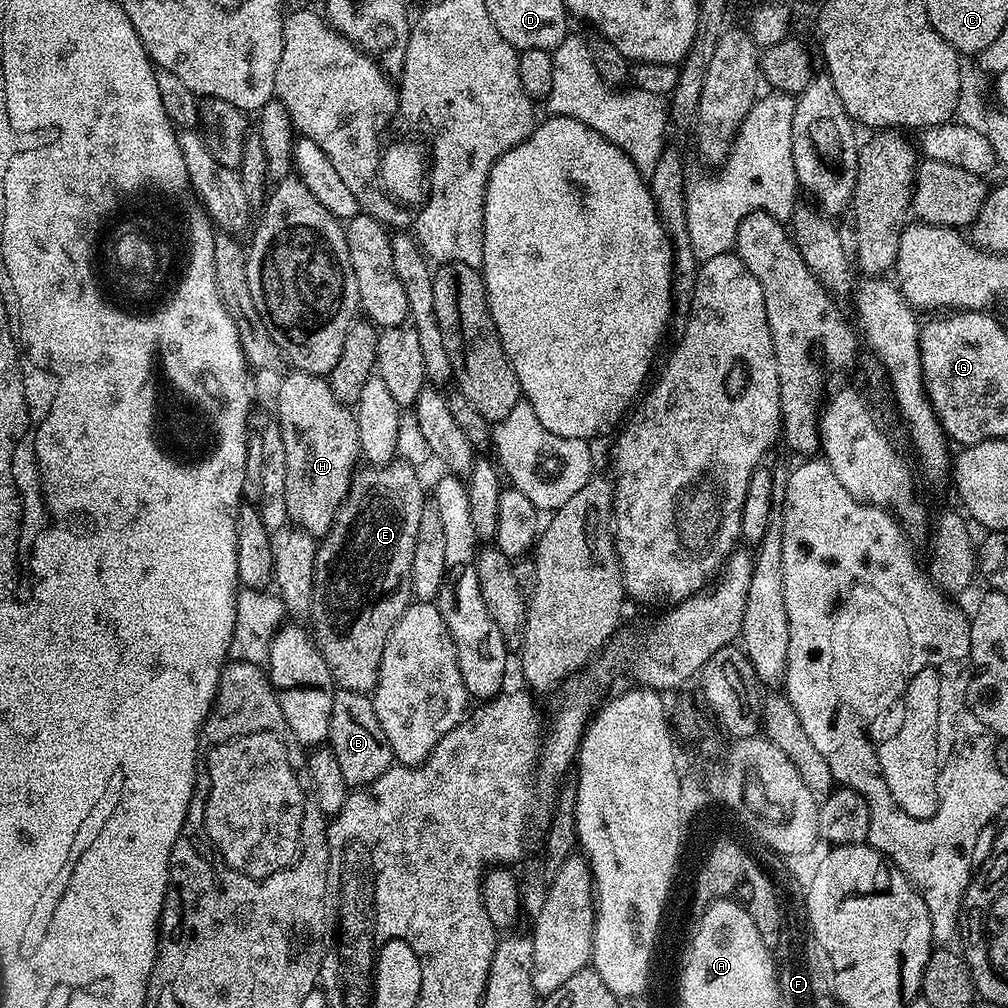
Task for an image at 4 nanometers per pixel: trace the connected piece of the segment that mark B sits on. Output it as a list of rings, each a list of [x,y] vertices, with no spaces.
[[[345,688],[333,691],[327,743],[338,758],[349,789],[364,788],[370,782],[382,778],[382,774],[386,774],[386,770],[393,767],[394,757],[390,742],[386,738],[386,730],[382,730],[382,722],[378,722],[371,695],[351,692]]]

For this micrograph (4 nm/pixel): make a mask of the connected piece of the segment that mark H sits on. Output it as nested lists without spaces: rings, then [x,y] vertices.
[[[295,370],[289,373],[276,392],[275,416],[282,442],[286,442],[286,510],[289,521],[295,527],[305,528],[311,536],[322,538],[330,530],[336,512],[346,498],[348,487],[352,485],[352,477],[358,468],[356,460],[361,459],[358,426],[353,409],[338,402],[325,377]]]

